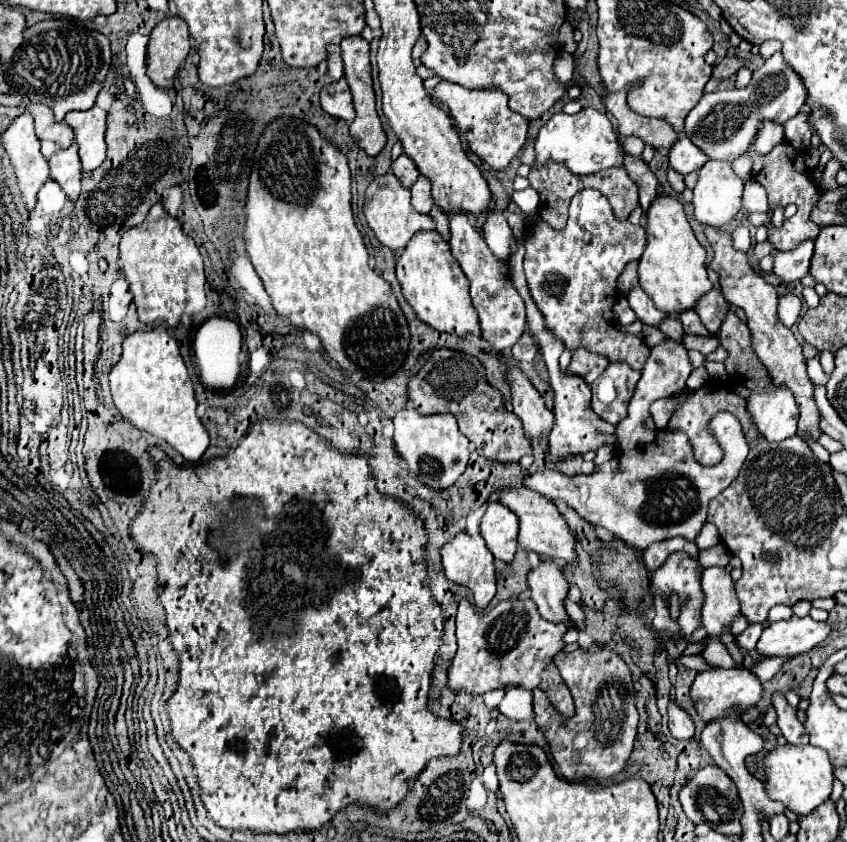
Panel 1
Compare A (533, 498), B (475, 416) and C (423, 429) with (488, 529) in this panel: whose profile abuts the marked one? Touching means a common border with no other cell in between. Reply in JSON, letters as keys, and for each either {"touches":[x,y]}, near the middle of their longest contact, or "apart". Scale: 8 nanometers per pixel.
{"A":{"touches":[516,517]},"B":"apart","C":"apart"}

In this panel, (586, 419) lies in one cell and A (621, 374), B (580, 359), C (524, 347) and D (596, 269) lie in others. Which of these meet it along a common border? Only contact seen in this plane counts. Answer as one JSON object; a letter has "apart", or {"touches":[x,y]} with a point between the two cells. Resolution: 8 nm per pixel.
{"A":{"touches":[594,410]},"B":{"touches":[578,375]},"C":{"touches":[539,348]},"D":{"touches":[533,299]}}

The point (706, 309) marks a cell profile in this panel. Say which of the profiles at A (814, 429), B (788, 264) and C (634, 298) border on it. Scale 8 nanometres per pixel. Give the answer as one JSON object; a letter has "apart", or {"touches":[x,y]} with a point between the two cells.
{"A":{"touches":[721,287]},"B":"apart","C":"apart"}

